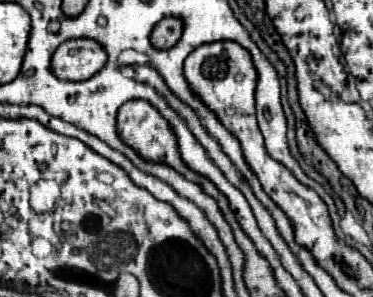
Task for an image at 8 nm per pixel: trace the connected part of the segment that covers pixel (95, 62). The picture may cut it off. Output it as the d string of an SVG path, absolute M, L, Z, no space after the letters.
M89 38L67 40L51 58L51 72L59 80L87 80L105 66L105 50Z

